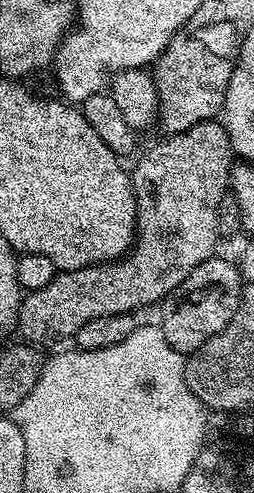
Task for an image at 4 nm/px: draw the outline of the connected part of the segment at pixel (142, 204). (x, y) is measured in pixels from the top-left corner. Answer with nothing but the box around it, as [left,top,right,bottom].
[16,121,235,345]

